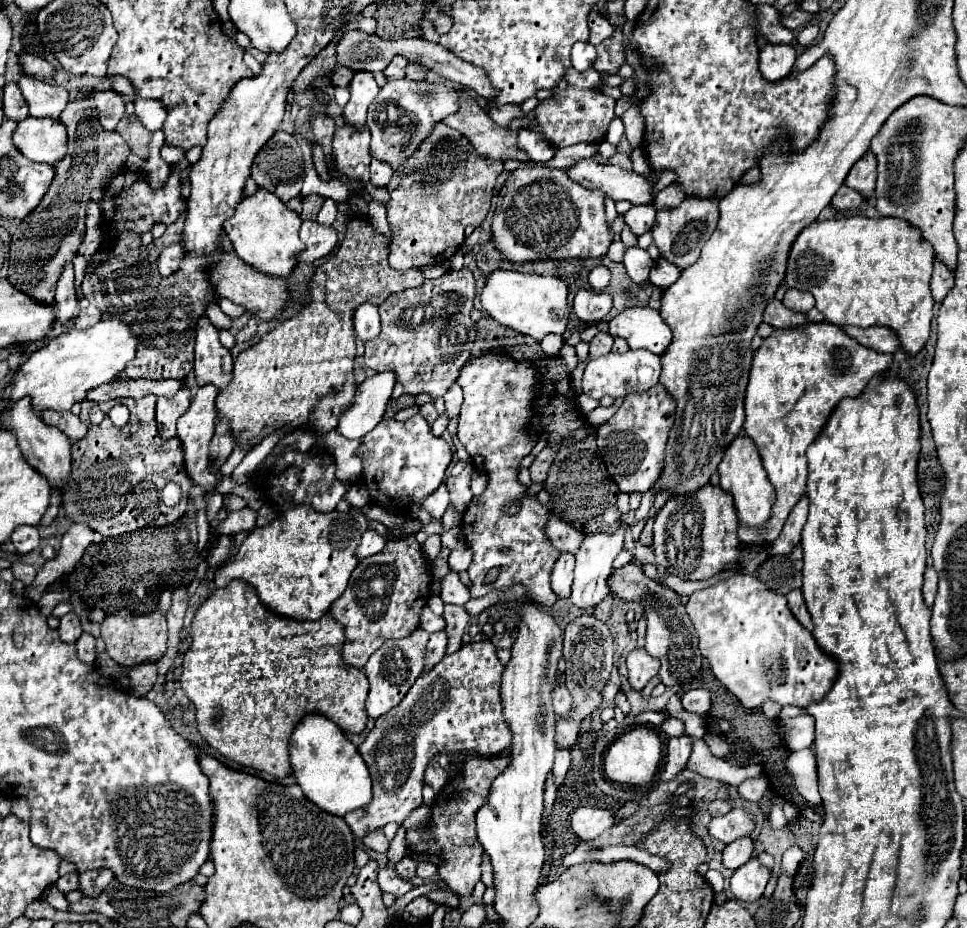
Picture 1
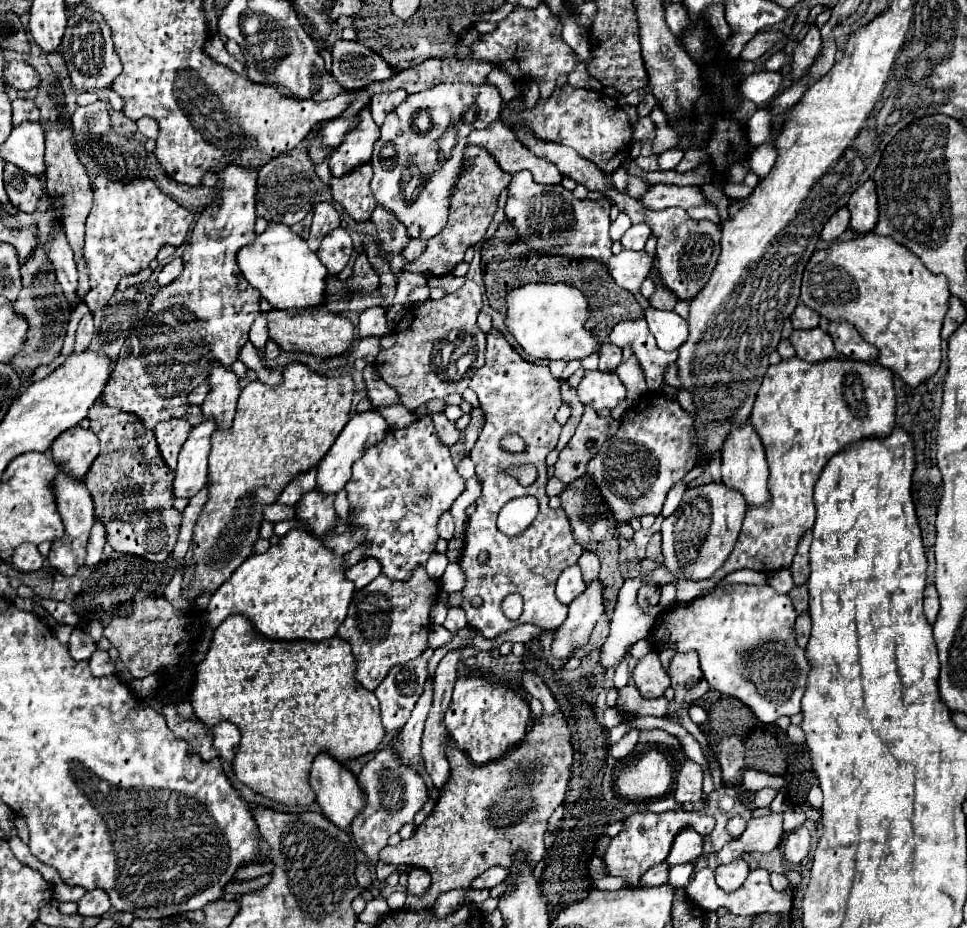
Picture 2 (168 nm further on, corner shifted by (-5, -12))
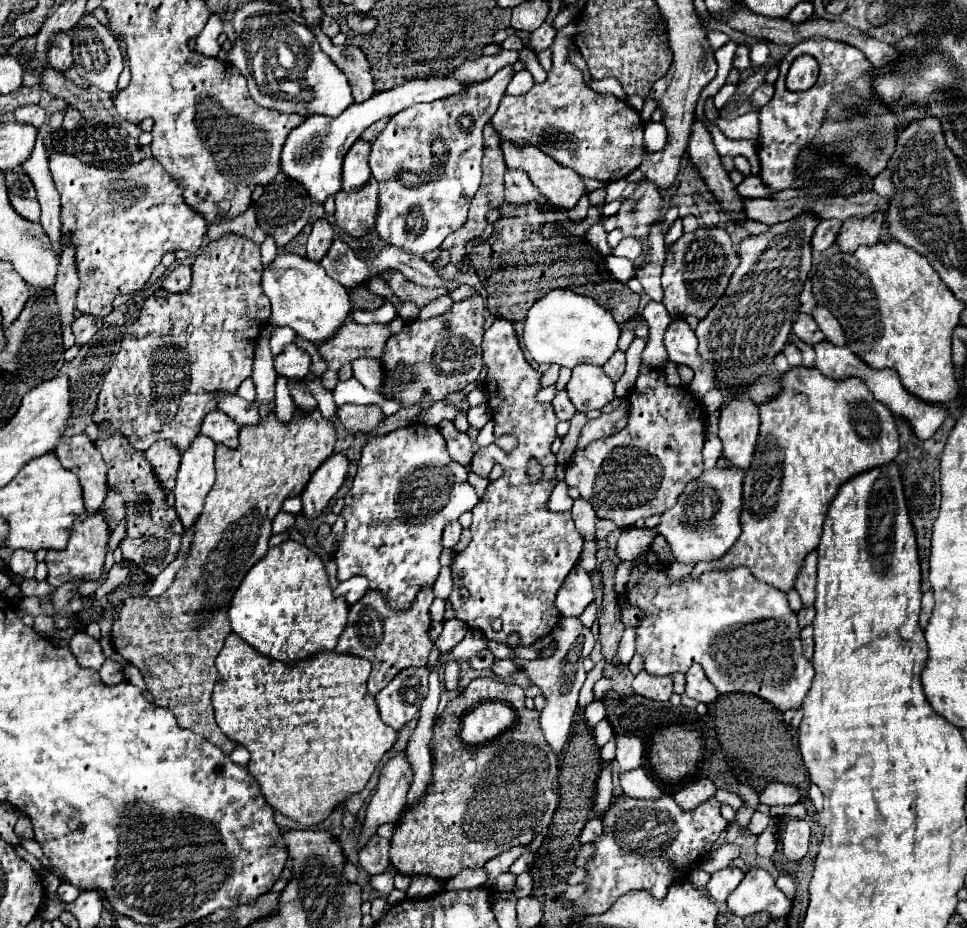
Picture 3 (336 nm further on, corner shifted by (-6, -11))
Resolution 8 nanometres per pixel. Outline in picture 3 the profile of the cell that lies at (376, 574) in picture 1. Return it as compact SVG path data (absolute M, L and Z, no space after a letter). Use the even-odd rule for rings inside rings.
M432 588L420 590L416 594L412 606L408 610L392 610L380 594L368 590L364 598L350 606L348 624L336 644L338 652L354 654L372 662L372 670L368 679L368 692L374 696L378 694L400 670L408 666L426 666L428 654L432 648L432 640L428 636L430 628L430 614L428 608L434 600Z

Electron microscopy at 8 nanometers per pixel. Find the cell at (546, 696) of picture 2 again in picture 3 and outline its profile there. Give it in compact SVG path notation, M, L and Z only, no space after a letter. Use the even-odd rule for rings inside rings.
M496 660L496 662L492 664L492 672L494 672L496 676L500 676L500 678L510 678L510 676L518 674L520 670L516 668L516 664L514 664L512 660Z

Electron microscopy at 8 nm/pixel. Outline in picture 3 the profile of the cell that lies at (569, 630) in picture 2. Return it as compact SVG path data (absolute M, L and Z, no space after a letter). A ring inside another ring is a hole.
M560 618L556 628L552 630L552 638L556 642L556 652L550 658L536 658L536 660L520 660L516 658L514 664L524 670L532 684L540 686L546 696L546 706L540 712L540 726L544 732L546 742L554 748L556 754L562 752L564 742L568 740L568 730L572 724L572 716L578 708L578 692L582 688L582 682L586 678L586 670L582 668L582 660L592 652L594 648L594 634L590 628L586 628L580 618Z

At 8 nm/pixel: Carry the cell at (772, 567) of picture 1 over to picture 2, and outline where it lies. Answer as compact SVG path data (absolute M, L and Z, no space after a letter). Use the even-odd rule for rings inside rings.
M801 585L801 587L793 587L793 591L789 593L791 601L793 601L793 607L797 611L797 615L801 615L803 611L807 611L809 607L809 593L807 593L807 585Z

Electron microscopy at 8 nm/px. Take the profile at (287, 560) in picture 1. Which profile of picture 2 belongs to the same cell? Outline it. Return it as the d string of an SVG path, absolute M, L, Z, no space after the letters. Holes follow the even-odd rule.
M291 529L277 545L269 547L269 551L261 555L251 555L243 567L231 575L223 587L211 597L207 607L207 623L217 629L223 619L229 615L243 615L251 623L255 623L255 631L271 641L323 641L337 633L339 625L343 623L351 597L353 597L353 583L343 579L343 559L335 557L319 539L309 535L301 529Z

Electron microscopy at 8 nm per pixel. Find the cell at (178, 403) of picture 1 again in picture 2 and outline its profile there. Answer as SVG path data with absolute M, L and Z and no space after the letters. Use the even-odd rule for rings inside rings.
M185 419L163 421L155 427L155 439L157 439L157 445L159 445L161 457L171 471L175 471L175 467L177 467L179 449L187 441L189 433L191 433L191 425Z

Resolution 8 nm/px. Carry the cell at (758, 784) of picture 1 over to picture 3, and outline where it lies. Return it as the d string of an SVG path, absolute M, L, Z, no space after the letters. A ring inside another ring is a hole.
M770 782L764 792L760 794L762 804L796 804L800 800L800 794L794 786L784 786L782 782Z

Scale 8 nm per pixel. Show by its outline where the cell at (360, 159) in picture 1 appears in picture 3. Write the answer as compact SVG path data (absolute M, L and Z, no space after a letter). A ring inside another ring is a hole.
M370 178L356 194L336 194L336 224L352 236L364 236L368 230L374 230L376 210L378 186L374 178Z

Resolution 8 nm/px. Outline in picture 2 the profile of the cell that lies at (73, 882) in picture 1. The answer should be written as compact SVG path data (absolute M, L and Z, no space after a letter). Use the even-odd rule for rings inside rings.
M59 883L53 887L53 897L57 901L79 901L85 895L81 887L71 887L67 883Z

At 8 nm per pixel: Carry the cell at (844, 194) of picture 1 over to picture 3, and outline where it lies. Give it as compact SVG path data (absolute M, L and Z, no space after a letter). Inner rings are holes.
M828 218L828 220L820 222L818 228L816 228L816 232L814 232L814 236L812 236L812 248L822 252L822 250L826 250L828 246L832 246L832 244L836 242L836 238L838 238L840 226L842 226L842 224L836 222L834 218Z

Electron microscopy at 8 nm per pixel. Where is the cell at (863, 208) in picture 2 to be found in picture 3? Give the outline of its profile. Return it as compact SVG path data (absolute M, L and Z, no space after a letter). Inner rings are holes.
M868 214L868 218L850 218L842 224L838 244L842 252L854 252L858 246L872 246L880 240L884 214Z

